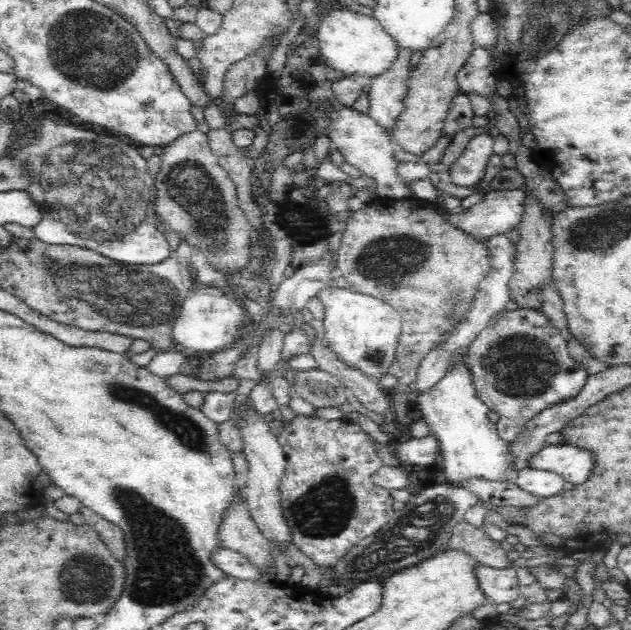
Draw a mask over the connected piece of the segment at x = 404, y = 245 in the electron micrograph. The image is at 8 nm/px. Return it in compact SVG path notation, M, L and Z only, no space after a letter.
M377 198L371 200L364 209L353 211L347 218L336 261L337 274L342 275L351 284L352 289L386 301L401 315L401 332L395 350L395 360L387 368L387 372L393 374L398 382L394 386L398 394L390 397L392 412L396 416L395 421L405 428L408 427L407 436L411 440L414 438L410 429L413 421L409 418L407 410L410 403L410 386L417 378L421 361L451 330L447 314L451 316L453 310L466 312L473 302L477 286L489 270L487 247L485 243L475 240L452 225L431 203L421 202L416 198L411 200Z

